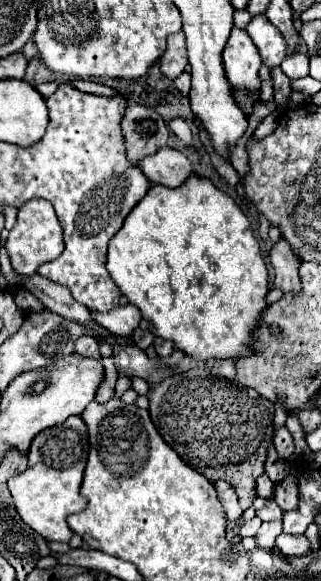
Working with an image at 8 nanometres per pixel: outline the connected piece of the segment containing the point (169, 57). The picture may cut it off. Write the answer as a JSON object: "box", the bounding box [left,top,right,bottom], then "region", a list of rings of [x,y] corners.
{"box":[158,33,188,79],"region":[[[174,33],[168,37],[168,49],[158,59],[158,65],[162,75],[166,75],[168,79],[176,79],[184,71],[184,67],[188,65],[184,33]]]}

